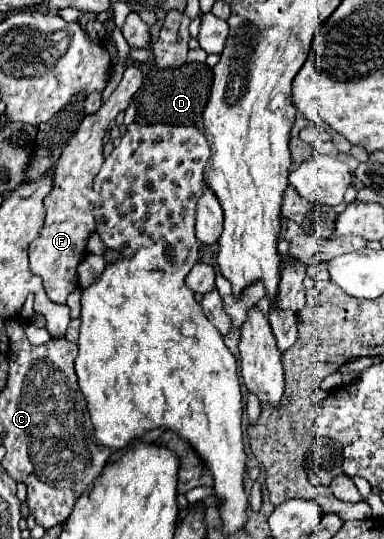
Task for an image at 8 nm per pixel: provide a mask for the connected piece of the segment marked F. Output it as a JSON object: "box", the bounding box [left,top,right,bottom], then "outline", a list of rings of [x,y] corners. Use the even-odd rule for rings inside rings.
{"box":[30,65,142,305],"outline":[[[130,65],[124,71],[124,77],[116,91],[108,97],[108,101],[92,115],[86,115],[80,127],[76,129],[74,137],[64,147],[58,163],[56,163],[56,177],[54,189],[44,199],[46,219],[40,235],[30,243],[30,269],[38,277],[42,277],[44,291],[50,301],[64,305],[66,297],[78,287],[78,273],[76,267],[86,255],[86,241],[94,231],[94,201],[96,193],[92,191],[92,181],[100,171],[104,157],[102,157],[102,137],[106,135],[106,125],[114,121],[118,111],[124,111],[124,105],[130,105],[132,95],[142,85],[142,71],[136,65]]]}

